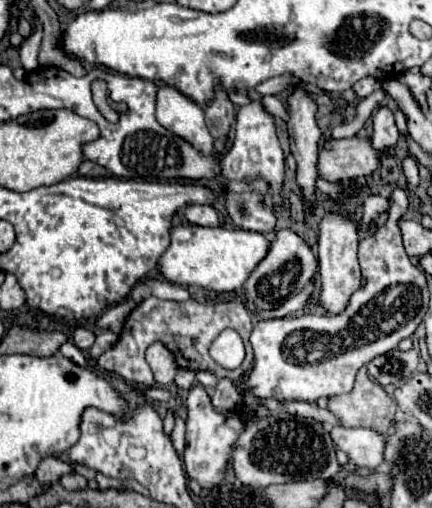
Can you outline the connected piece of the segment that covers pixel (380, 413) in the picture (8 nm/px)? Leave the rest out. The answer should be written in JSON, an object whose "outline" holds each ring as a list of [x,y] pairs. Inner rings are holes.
{"outline":[[[365,367],[359,369],[351,393],[329,397],[329,411],[345,423],[345,427],[371,427],[389,431],[389,421],[397,411],[391,395],[373,381]]]}

